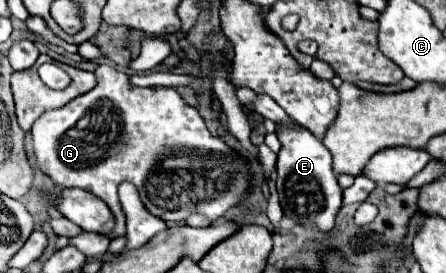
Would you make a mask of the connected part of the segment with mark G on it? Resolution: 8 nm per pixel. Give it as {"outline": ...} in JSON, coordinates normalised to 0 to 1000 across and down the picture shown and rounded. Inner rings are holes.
{"outline":[[[222,238],[213,267],[217,267],[217,311],[213,311],[200,341],[177,348],[168,370],[150,377],[150,385],[137,392],[137,399],[123,399],[123,407],[110,407],[110,414],[92,421],[92,429],[74,451],[70,487],[74,487],[78,568],[83,568],[83,597],[87,597],[92,626],[101,626],[101,634],[105,634],[123,670],[132,670],[137,685],[177,685],[177,692],[191,692],[191,700],[217,714],[222,729],[231,729],[231,736],[244,751],[244,766],[253,773],[253,788],[258,788],[258,802],[262,802],[262,832],[258,832],[258,846],[244,861],[249,875],[283,857],[283,802],[276,773],[271,773],[267,729],[262,729],[262,685],[267,685],[267,670],[276,670],[276,663],[294,663],[294,670],[312,692],[316,736],[321,736],[321,751],[325,751],[339,780],[348,780],[348,788],[361,795],[365,810],[392,810],[392,817],[415,810],[428,780],[451,780],[451,788],[460,788],[469,810],[482,810],[487,795],[504,788],[504,780],[513,773],[513,758],[536,751],[540,736],[549,736],[549,729],[563,714],[567,626],[563,626],[563,612],[558,612],[558,590],[554,590],[545,568],[536,568],[527,546],[509,538],[509,524],[504,524],[496,502],[478,502],[478,495],[469,487],[469,473],[464,473],[455,429],[446,421],[446,407],[442,407],[433,385],[415,377],[415,363],[410,363],[392,326],[379,326],[379,319],[303,319],[303,311],[289,304],[289,275],[285,275],[285,267],[262,260],[262,253],[249,245],[249,238]]]}

